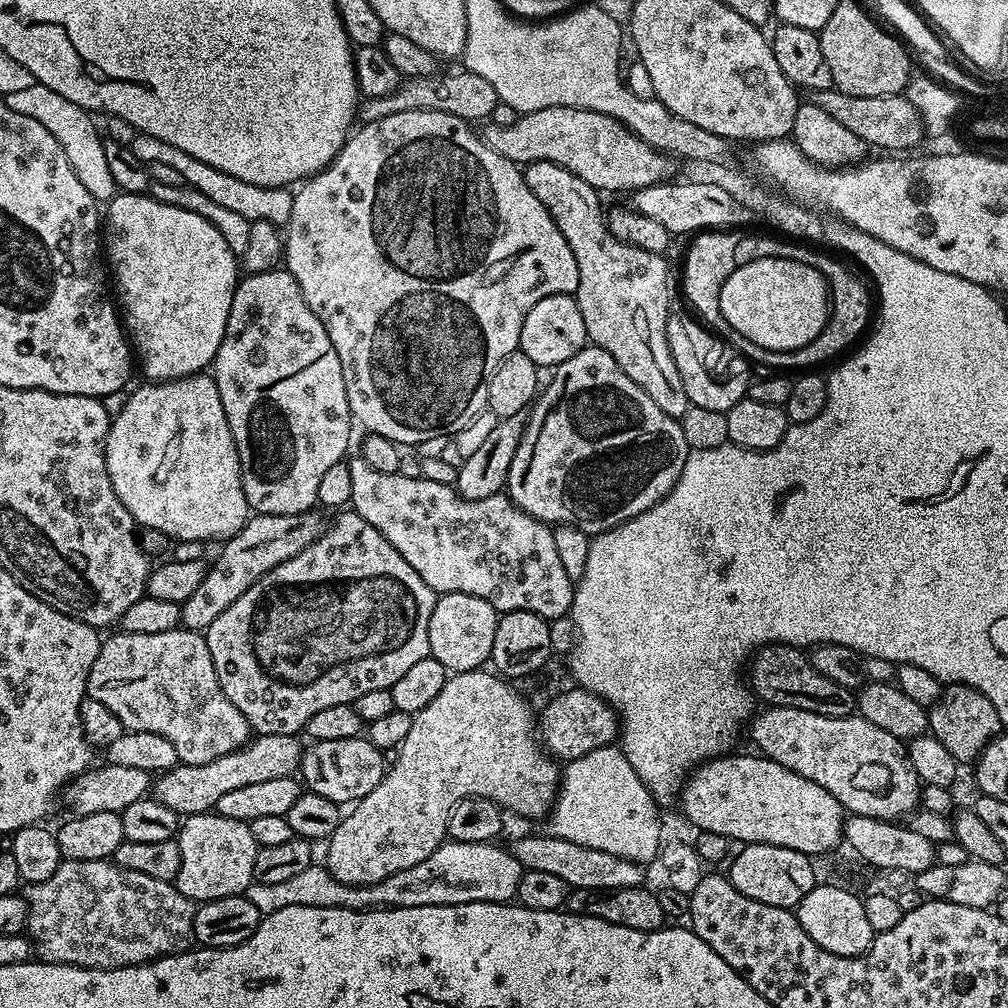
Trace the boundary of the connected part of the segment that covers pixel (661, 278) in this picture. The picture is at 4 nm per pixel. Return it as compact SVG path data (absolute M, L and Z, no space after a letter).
M541 160L527 165L523 173L526 186L546 206L578 262L578 290L574 295L578 310L582 310L582 322L586 322L589 341L606 350L622 366L626 378L650 394L662 414L684 416L690 405L678 366L674 366L670 354L670 342L666 342L669 309L667 262L663 255L618 242L608 229L605 209L600 209L601 193L582 182L578 174Z

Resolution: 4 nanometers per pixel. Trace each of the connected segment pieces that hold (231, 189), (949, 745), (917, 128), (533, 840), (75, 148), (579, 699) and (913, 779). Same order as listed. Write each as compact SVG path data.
M159 142L158 156L159 164L169 165L182 175L184 183L189 187L202 191L206 198L213 199L218 206L223 206L226 210L235 211L242 218L246 218L249 223L254 221L268 221L275 226L285 227L290 218L290 210L293 209L293 193L288 188L258 187L253 183L242 182L241 179L233 178L230 174L225 174L214 167L199 162L190 154L183 153L176 146L168 142Z
M949 684L941 691L934 707L928 709L928 732L934 738L938 738L938 742L942 742L942 746L946 746L946 750L950 750L950 754L954 754L954 758L961 765L971 765L984 753L984 747L995 736L1001 735L1002 729L998 710L994 710L994 702L990 702L990 698L986 698L986 694L982 694L965 684Z
M830 87L815 93L814 102L822 106L822 110L828 111L841 126L846 126L846 130L858 134L858 138L862 138L862 142L866 142L872 150L884 148L880 150L888 154L904 154L909 150L919 149L916 147L926 139L925 119L921 109L904 94L882 98L858 98L842 94L837 88Z
M549 834L520 836L510 844L510 851L526 870L542 870L545 874L555 874L556 877L562 878L562 882L568 884L569 889L638 888L645 883L643 872L645 869L639 863L608 854L603 850L594 850L593 847L580 846L562 837Z
M38 83L23 91L8 94L3 99L10 110L17 111L18 114L23 114L36 122L41 122L42 126L45 126L46 130L58 139L59 144L63 147L63 153L74 167L79 182L90 191L96 201L107 202L115 196L116 187L110 175L110 168L106 164L104 140L96 130L93 122L95 119L91 113L75 105L74 102L62 98L62 94L57 94L44 84Z
M571 686L560 692L538 712L538 739L557 761L569 762L582 758L599 747L611 745L617 739L620 721L611 704L585 688Z
M771 706L763 710L750 721L752 740L760 747L757 749L786 770L794 770L794 774L818 782L822 790L830 790L845 813L896 822L917 811L922 781L910 762L907 747L894 734L878 730L874 722L866 722L859 714L826 718L810 714L810 710Z

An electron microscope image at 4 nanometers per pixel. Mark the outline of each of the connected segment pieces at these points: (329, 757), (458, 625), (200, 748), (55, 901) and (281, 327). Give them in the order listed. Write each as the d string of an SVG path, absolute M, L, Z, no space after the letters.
M363 735L337 738L335 742L309 743L298 769L307 791L322 794L322 798L330 798L330 802L341 806L352 806L366 798L366 794L382 782L385 771L381 749L374 747Z
M446 592L437 599L430 614L430 656L442 662L449 673L474 672L489 663L494 646L494 630L498 613L486 598L474 598L474 594Z
M183 626L166 630L166 634L130 634L117 631L103 641L90 670L87 695L102 702L114 713L118 722L129 732L146 730L150 734L162 734L178 750L182 764L214 762L222 754L230 754L243 748L250 739L250 729L242 710L222 694L218 674L214 670L214 658L210 658L210 646L199 631Z
M61 859L58 870L46 878L41 884L30 884L26 888L28 901L28 927L27 935L30 937L35 951L40 952L45 961L53 964L69 964L79 968L121 968L131 964L146 964L150 960L157 960L160 956L173 956L179 952L189 951L194 944L194 914L197 905L187 900L176 888L175 883L162 878L150 878L150 874L138 874L138 870L126 870L119 868L111 859L99 860L98 862L74 862L73 860Z
M278 267L265 272L254 272L245 275L237 283L224 337L218 346L218 354L212 359L210 368L218 386L218 398L222 398L222 410L226 410L226 422L230 422L230 430L238 450L242 490L246 494L249 509L262 516L266 514L298 514L309 511L318 501L318 485L322 482L322 477L326 475L326 470L330 470L330 466L341 463L349 455L349 453L347 454L348 439L352 436L354 421L350 402L346 398L346 382L342 378L342 362L338 362L334 342L330 342L330 334L326 334L326 326L322 326L322 322L318 322L318 314L314 314L314 310L310 310L310 306L306 306L306 298L302 298L302 290L298 290L298 282L294 282L294 278L287 270Z

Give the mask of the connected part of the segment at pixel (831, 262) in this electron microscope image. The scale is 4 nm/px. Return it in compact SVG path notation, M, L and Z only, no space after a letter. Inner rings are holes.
M784 238L784 254L782 258L801 260L802 262L805 262L805 260L824 260L824 268L820 273L828 282L828 295L830 297L828 321L818 334L818 338L814 338L814 342L810 342L800 348L800 356L794 355L793 352L789 352L787 356L784 356L779 352L777 356L755 356L751 363L756 366L763 366L768 370L792 370L788 368L808 370L813 366L820 366L816 364L824 364L827 360L833 359L832 361L835 361L837 358L843 357L865 335L866 329L873 319L874 300L873 297L872 300L868 297L867 286L842 261L835 260L834 255L821 250L819 247L809 246L804 242L793 242L791 239ZM868 319L870 319L869 324ZM864 327L866 327L865 332Z

